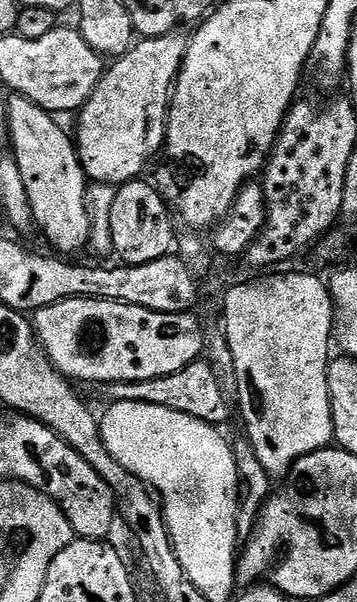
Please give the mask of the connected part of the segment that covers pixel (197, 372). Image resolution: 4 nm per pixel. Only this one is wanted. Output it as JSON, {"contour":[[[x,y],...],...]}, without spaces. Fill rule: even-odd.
{"contour":[[[207,361],[190,363],[185,369],[173,373],[169,377],[157,377],[149,381],[133,381],[132,383],[112,383],[106,388],[107,395],[121,405],[125,401],[141,401],[149,405],[161,405],[165,409],[173,409],[177,413],[185,413],[189,417],[197,417],[212,425],[223,425],[230,417],[231,411],[223,400],[224,384],[219,382],[215,368]]]}

